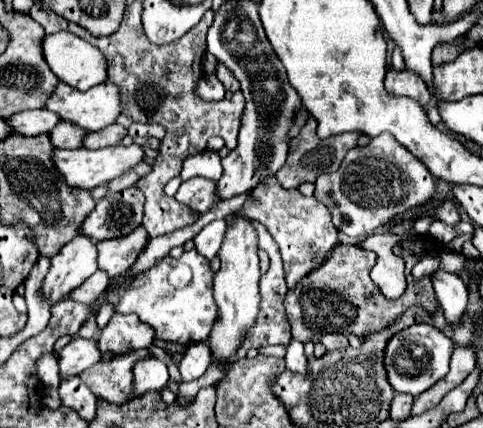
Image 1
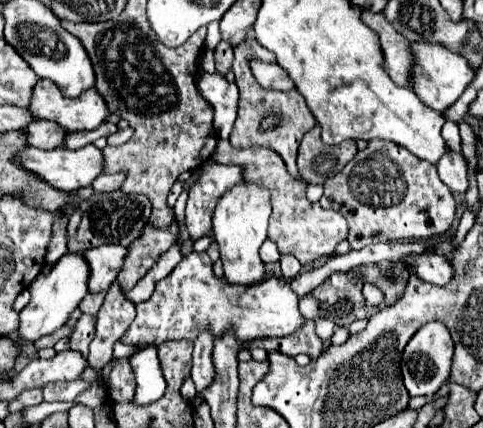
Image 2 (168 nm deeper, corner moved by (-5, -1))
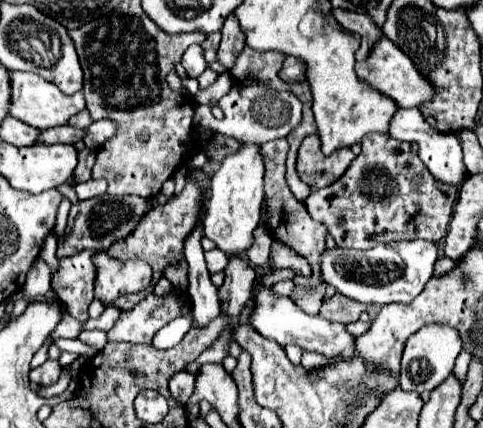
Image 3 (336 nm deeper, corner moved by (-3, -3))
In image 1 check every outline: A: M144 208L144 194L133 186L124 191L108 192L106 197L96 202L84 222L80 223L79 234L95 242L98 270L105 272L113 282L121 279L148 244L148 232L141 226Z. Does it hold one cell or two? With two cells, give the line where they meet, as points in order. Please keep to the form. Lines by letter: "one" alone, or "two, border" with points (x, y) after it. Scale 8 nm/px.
A: two, border (140, 226), (124, 236), (105, 238), (95, 242)

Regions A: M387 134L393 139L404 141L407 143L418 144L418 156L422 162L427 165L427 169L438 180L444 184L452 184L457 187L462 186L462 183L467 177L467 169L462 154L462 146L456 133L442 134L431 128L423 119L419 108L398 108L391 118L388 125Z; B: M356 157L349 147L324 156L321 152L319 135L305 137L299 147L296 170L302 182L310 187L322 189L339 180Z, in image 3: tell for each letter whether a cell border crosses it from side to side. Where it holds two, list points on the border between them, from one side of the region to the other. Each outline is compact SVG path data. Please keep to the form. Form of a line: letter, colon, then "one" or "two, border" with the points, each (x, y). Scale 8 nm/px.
A: one
B: one

